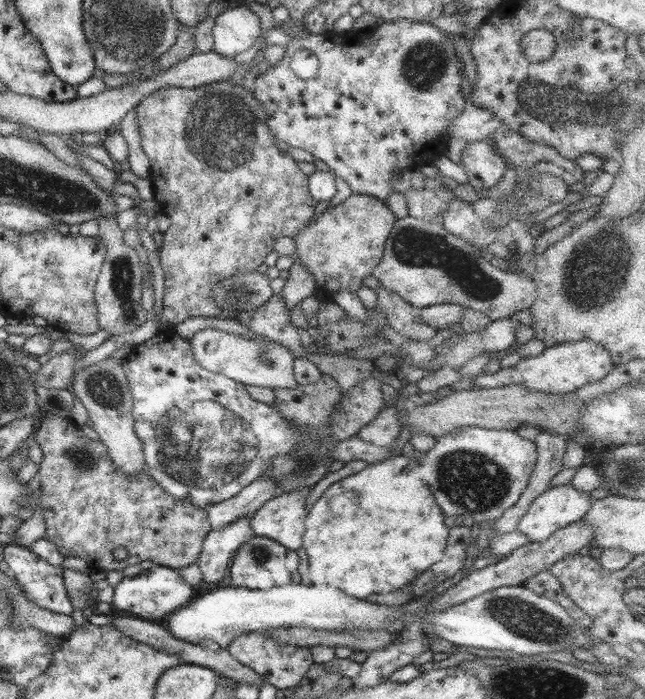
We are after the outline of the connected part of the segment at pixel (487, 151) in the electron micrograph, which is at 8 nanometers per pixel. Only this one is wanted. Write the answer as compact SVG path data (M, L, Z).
M490 140L469 143L462 151L462 165L470 186L478 191L488 191L500 182L507 162Z

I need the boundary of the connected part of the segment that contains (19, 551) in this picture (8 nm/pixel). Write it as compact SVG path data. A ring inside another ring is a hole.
M18 544L3 545L4 562L8 563L9 573L17 579L19 586L26 592L25 597L39 608L50 610L56 614L71 616L74 611L63 581L63 567L51 565L31 548Z

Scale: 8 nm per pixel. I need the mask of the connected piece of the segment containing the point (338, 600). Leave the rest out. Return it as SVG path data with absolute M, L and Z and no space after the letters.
M290 583L272 587L268 591L248 590L246 587L205 587L187 606L173 612L169 619L170 634L180 640L198 644L206 638L216 641L221 648L227 648L231 640L240 634L256 633L269 628L310 627L348 631L356 628L382 628L384 622L399 618L402 608L389 608L370 604L366 600L350 598L340 590L318 586Z

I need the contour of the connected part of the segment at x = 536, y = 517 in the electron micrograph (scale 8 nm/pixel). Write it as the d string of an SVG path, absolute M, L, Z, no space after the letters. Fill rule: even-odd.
M569 484L548 489L538 496L534 503L530 504L530 509L520 519L516 532L526 534L526 538L530 540L530 543L548 540L556 530L561 530L566 528L568 524L581 521L588 514L594 502L595 500L592 500L590 493L576 490Z

